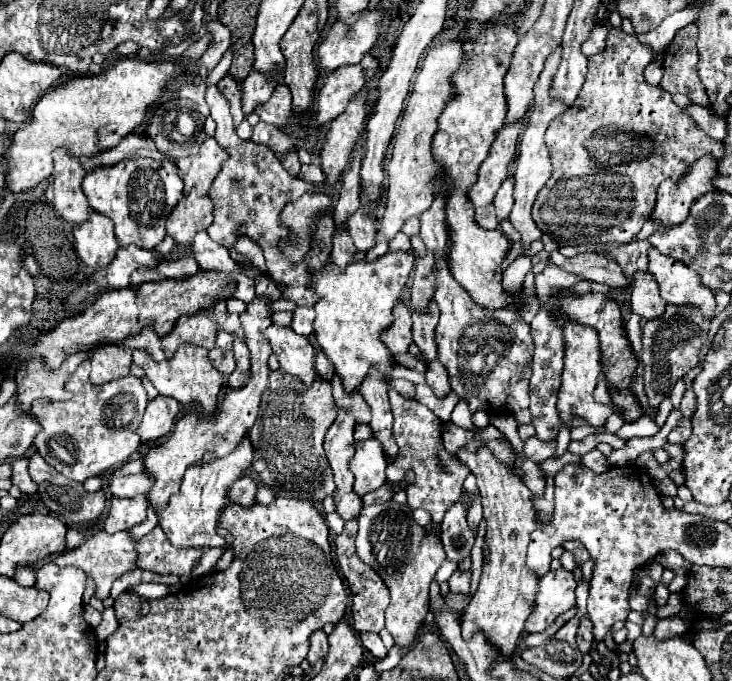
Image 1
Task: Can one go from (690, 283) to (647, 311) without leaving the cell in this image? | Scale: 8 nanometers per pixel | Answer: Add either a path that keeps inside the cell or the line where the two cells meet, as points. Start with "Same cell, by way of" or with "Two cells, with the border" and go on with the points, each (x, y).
Two cells, with the border (648, 270), (651, 272), (651, 275), (655, 277), (656, 284), (659, 286), (659, 293), (661, 299), (666, 304)

